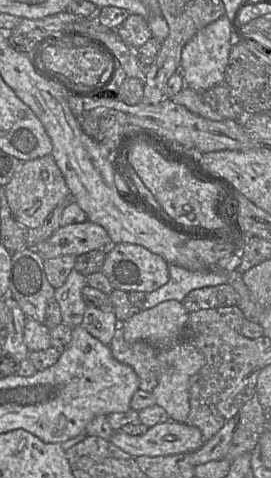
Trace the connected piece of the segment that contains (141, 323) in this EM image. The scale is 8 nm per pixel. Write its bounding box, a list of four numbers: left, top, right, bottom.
[124,300,205,423]

